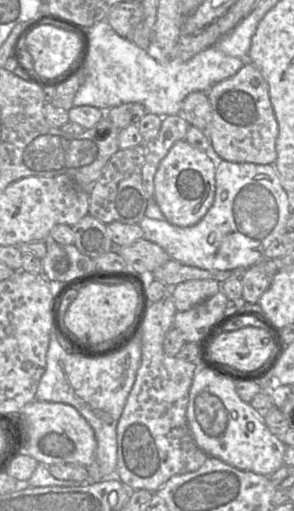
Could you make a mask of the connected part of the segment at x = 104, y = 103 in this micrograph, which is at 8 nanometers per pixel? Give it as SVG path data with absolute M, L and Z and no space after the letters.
M106 20L99 21L91 27L86 27L86 29L87 29L87 32L89 34L89 39L90 39L90 49L89 49L87 60L86 60L86 65L84 68L84 80L74 97L73 106L74 107L93 106L105 112L105 116L106 116L106 112L110 110L111 108L117 107L126 103L140 103L145 107L147 113L156 114L160 117L181 114L182 102L188 94L195 91L207 92L214 84L233 76L244 65L244 61L246 61L246 59L240 59L237 57L226 55L214 46L211 46L202 50L201 52L199 52L198 54L196 54L194 57L192 57L191 59L187 61L171 59L172 56L160 56L158 52L154 51L153 35L152 35L152 41L150 42L149 48L147 50L144 50L138 47L133 42L131 42L126 37L121 37L120 35L118 35L112 29L110 24Z

